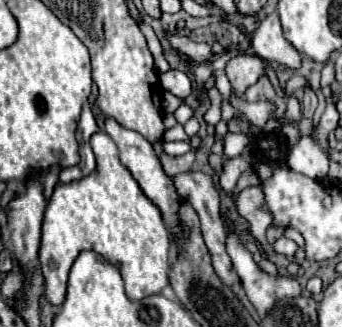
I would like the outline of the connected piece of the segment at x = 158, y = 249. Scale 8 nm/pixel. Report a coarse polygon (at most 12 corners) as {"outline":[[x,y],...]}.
{"outline":[[105,131],[95,171],[57,183],[43,217],[45,297],[65,301],[85,249],[133,301],[167,285],[159,207]]}

